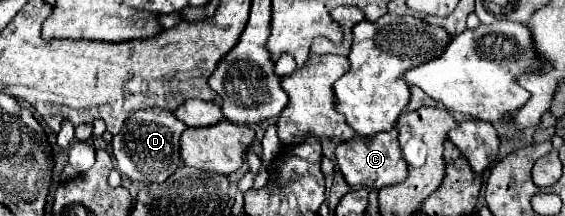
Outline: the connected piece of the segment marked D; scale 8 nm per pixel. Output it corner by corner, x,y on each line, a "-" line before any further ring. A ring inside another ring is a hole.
153,107
153,109
135,111
111,141
119,173
127,175
133,181
145,181
145,183
165,181
181,165
179,137
185,129
187,129
187,125
181,123
167,109

